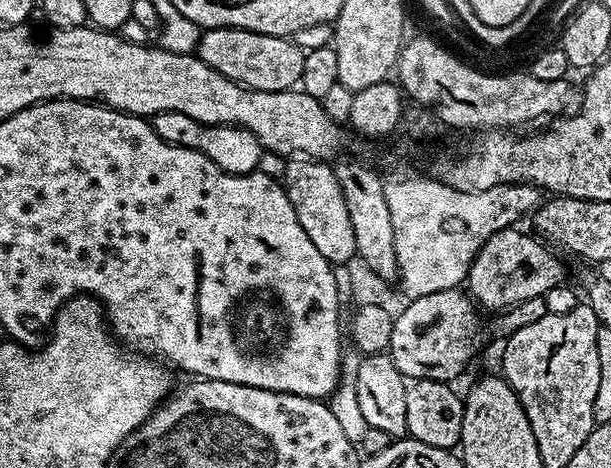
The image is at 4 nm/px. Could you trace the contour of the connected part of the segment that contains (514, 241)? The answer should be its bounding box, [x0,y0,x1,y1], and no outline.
[468,227,563,310]

